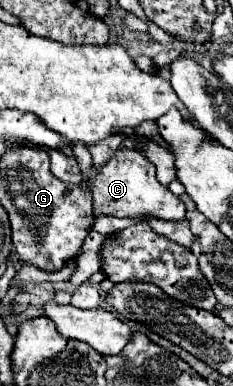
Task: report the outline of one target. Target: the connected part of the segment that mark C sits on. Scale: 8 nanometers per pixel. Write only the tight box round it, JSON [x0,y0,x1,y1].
[93,148,185,222]

